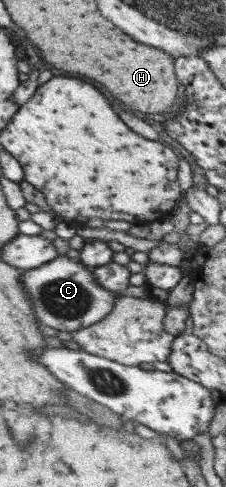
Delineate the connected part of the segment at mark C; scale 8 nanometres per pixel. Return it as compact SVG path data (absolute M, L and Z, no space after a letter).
M60 255L45 265L30 270L22 270L22 285L30 295L36 319L58 331L76 332L86 326L92 326L114 309L121 293L104 289L94 277L94 268L82 261Z

